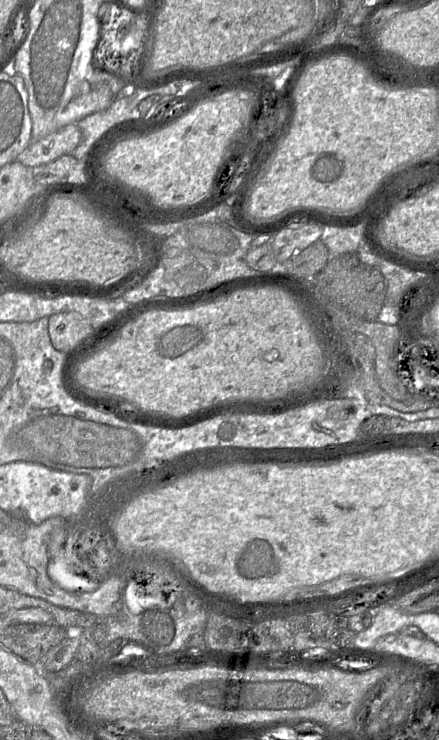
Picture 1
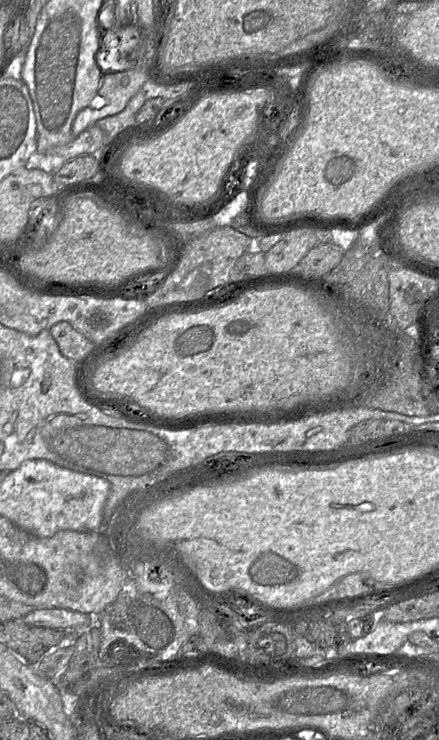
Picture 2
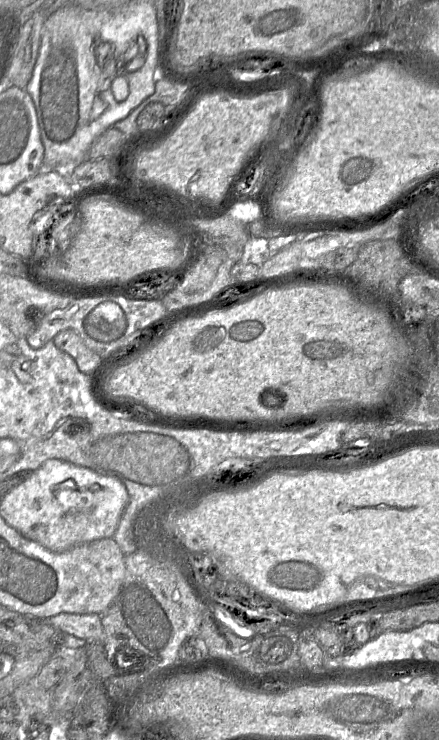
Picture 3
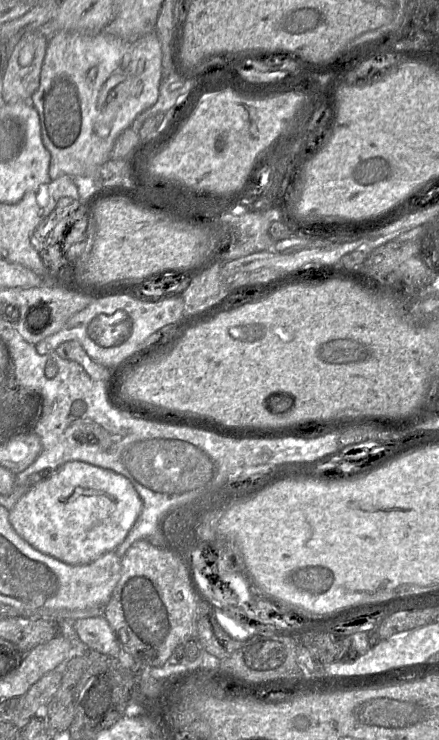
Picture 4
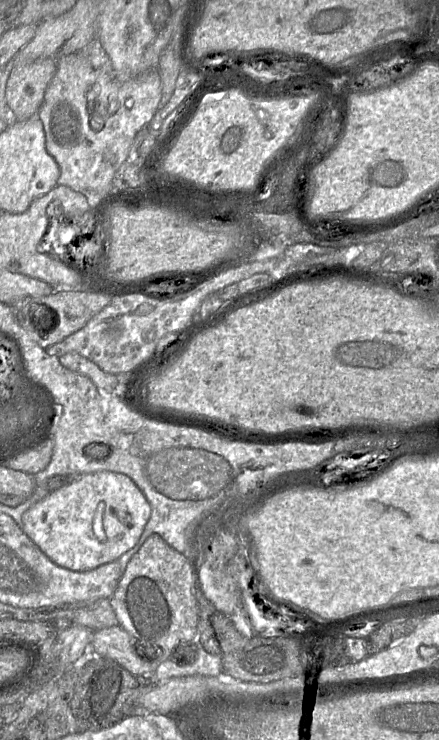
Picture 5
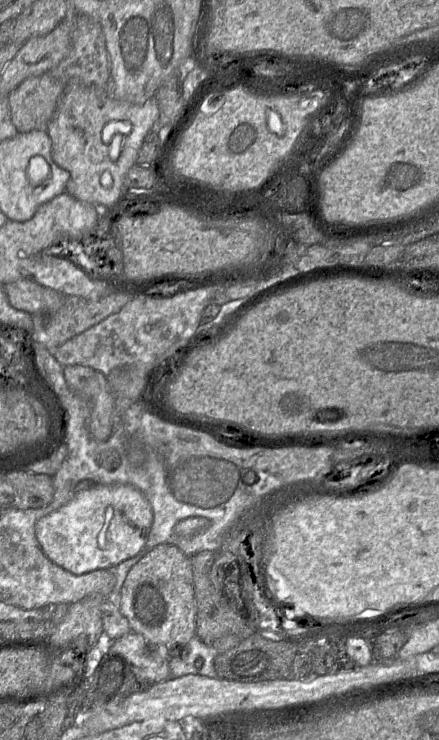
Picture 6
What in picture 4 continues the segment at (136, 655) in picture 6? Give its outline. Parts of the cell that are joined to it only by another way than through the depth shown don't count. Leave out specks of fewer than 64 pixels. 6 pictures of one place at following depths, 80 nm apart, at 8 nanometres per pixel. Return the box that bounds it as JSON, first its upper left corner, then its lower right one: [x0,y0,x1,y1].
[72,616,120,659]

